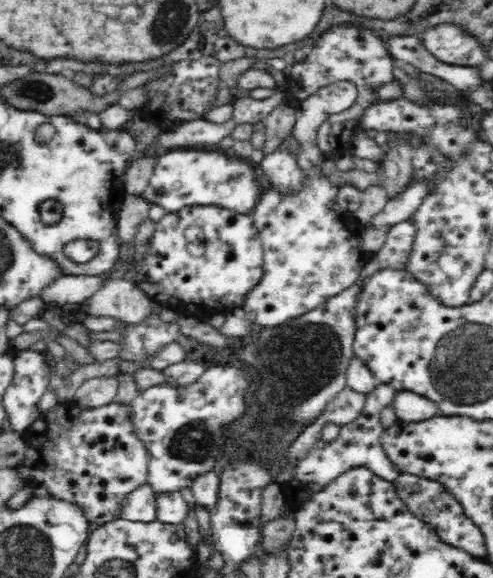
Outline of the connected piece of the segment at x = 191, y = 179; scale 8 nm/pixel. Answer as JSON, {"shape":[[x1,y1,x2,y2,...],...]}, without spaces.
{"shape":[[178,148,161,151,156,154,156,159,156,166,141,197,151,205,159,204,166,213,178,212,184,207,217,205,250,214,262,194,256,185,256,165,237,156]]}

